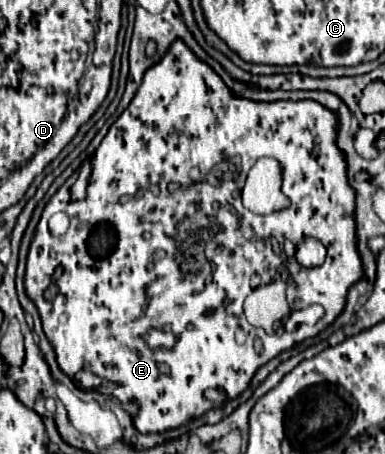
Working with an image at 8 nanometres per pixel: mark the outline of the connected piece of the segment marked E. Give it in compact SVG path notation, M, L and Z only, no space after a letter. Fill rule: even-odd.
M175 41L167 55L145 73L133 101L111 125L105 139L93 153L91 161L95 161L95 181L89 177L87 197L81 201L71 201L71 187L78 177L78 173L74 173L45 205L33 243L29 247L25 289L39 309L43 331L47 333L47 339L57 353L59 367L69 377L89 369L93 375L103 379L103 385L97 391L109 393L119 401L139 399L141 409L133 417L133 425L141 433L161 433L181 427L189 419L203 415L213 407L213 403L218 406L226 402L227 397L235 399L247 389L251 377L261 365L277 357L281 351L293 347L295 343L316 336L323 327L333 323L333 319L343 311L349 287L363 277L363 265L355 249L355 191L347 181L347 165L343 153L335 145L335 133L337 115L317 101L255 103L249 99L233 97L221 77L207 63L199 61L191 49L183 45L183 41ZM185 141L191 141L191 145L195 145L195 153L207 161L207 173L213 171L223 159L237 157L239 169L235 177L223 179L218 175L221 185L217 187L205 179L187 181L189 177L179 177L179 187L173 193L163 189L175 183L175 169L179 169L179 165L171 165L171 145L185 145ZM261 157L273 157L283 163L283 191L287 195L291 191L291 207L265 217L252 213L241 203L241 189L249 165ZM111 181L115 181L115 189L131 189L131 185L135 185L137 191L111 193ZM143 185L147 185L147 189L159 189L159 193L139 191ZM57 211L65 211L71 219L71 225L65 235L57 237L55 253L55 237L49 233L47 223ZM191 224L193 229L197 225L195 235L189 233ZM245 227L253 229L251 239L245 239ZM115 233L123 237L123 249L119 249ZM273 237L279 243L285 239L299 243L303 237L317 237L325 247L333 247L331 261L325 259L323 267L307 271L297 265L289 265L293 283L293 287L289 287L289 301L297 303L297 307L305 307L305 303L311 301L325 309L325 315L315 325L301 323L293 331L287 331L284 322L285 331L265 333L263 329L251 327L243 315L243 301L251 289L249 277L259 273L263 281L275 281L279 275L279 265L271 265L275 259L271 245ZM157 249L166 251L166 256L155 260L153 255ZM57 271L59 277L53 279ZM143 273L155 273L155 277L151 277L151 281L143 281ZM53 285L57 285L57 293L51 299L51 295L45 295L45 291L49 291Z

